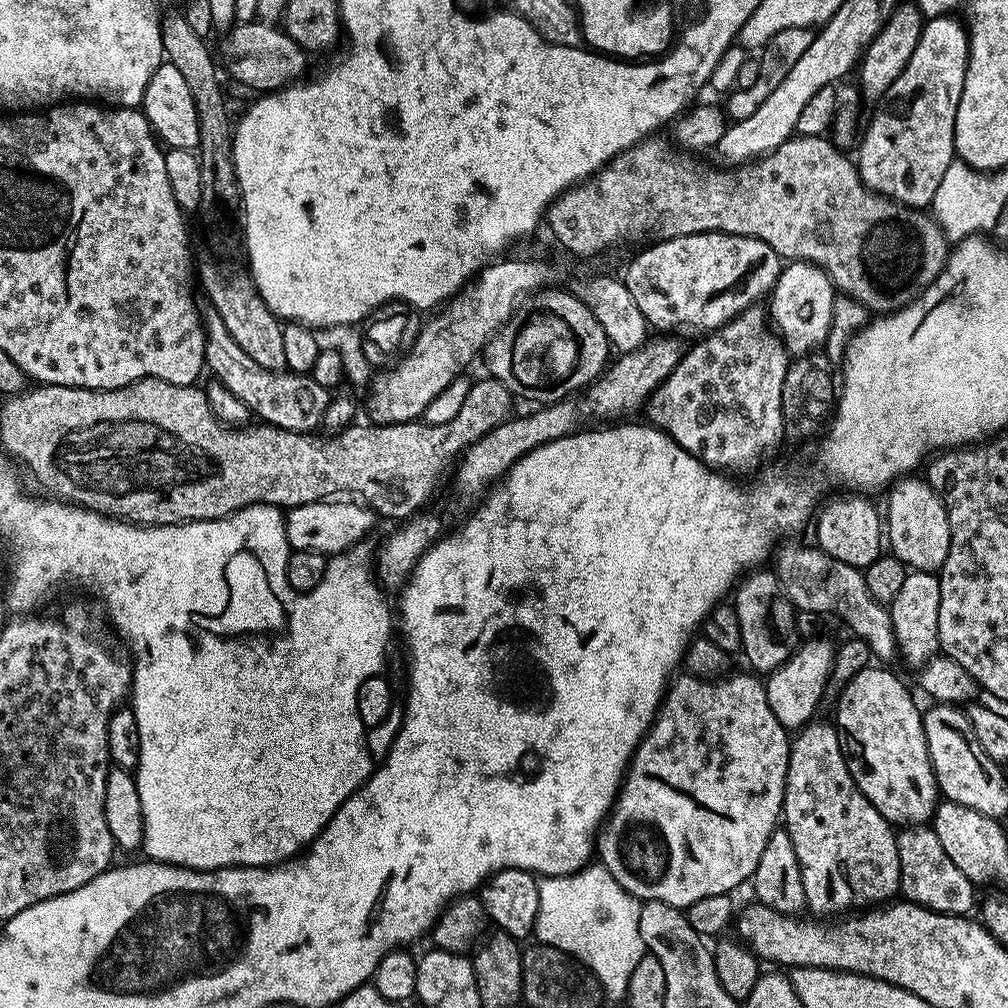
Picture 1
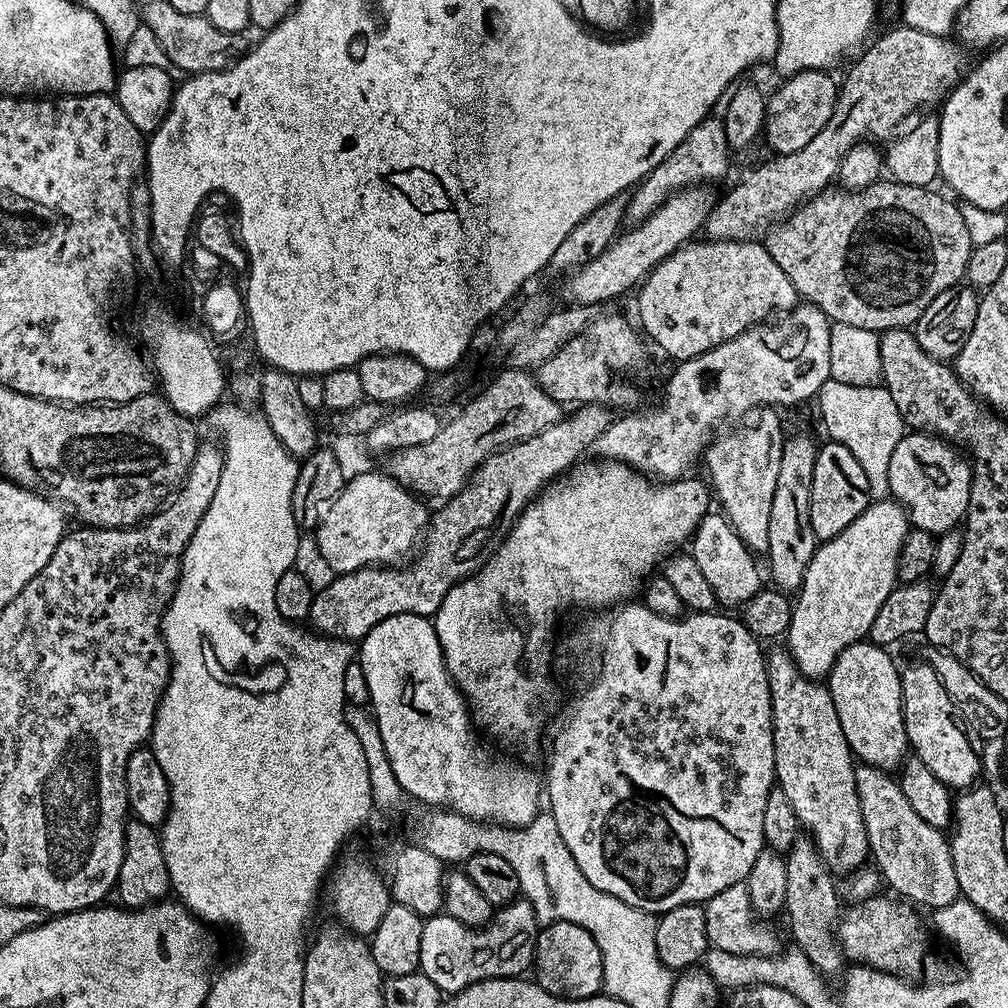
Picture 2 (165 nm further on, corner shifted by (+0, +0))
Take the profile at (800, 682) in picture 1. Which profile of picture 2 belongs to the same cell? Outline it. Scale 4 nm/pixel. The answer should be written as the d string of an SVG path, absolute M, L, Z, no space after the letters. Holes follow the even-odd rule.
M885 498L869 503L867 510L858 514L858 518L854 518L854 522L850 522L850 526L842 530L842 534L838 534L833 540L823 541L817 547L792 604L792 617L786 633L786 651L791 654L792 661L802 675L827 677L838 654L842 654L846 646L859 644L867 637L882 602L890 598L892 589L898 583L896 560L909 531L908 515L905 514L904 507L891 498Z

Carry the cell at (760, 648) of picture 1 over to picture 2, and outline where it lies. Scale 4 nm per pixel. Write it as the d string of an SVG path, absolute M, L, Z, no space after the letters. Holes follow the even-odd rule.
M709 514L701 518L700 525L690 537L690 554L706 577L706 582L714 590L717 601L723 604L736 604L743 606L753 595L762 588L760 572L756 569L757 557L738 538L732 529L732 523L723 514Z

